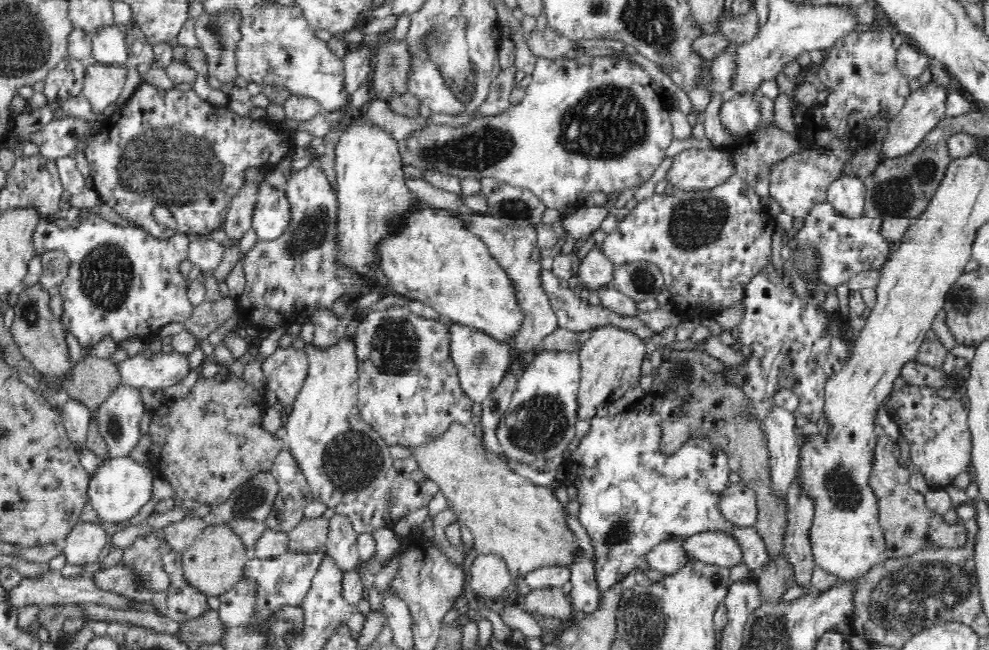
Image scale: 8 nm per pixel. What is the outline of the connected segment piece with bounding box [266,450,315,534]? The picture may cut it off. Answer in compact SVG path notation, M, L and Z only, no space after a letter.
M288 450L274 458L270 474L277 480L274 507L266 518L267 527L289 533L305 519L308 504L315 500L309 484L300 476L300 467Z

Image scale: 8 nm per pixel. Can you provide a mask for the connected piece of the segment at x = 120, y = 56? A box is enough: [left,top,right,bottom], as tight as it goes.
[89,26,128,65]

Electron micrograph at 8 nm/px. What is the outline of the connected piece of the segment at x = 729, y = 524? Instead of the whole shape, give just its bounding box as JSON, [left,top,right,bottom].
[565,392,735,593]

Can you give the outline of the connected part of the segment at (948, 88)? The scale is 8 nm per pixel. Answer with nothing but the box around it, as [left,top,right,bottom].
[882,79,954,158]

